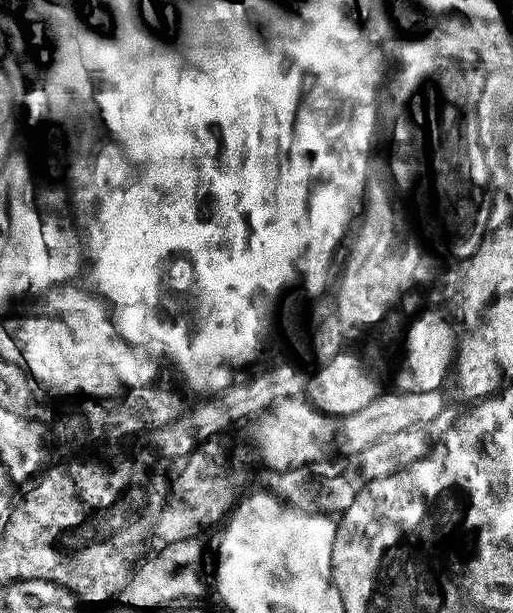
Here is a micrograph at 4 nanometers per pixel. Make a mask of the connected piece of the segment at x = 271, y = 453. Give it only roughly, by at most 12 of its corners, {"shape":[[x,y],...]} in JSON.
{"shape":[[302,396],[262,414],[254,446],[269,470],[321,461],[339,423]]}

